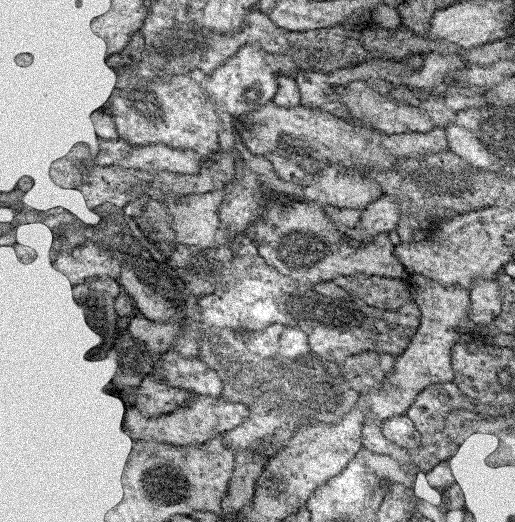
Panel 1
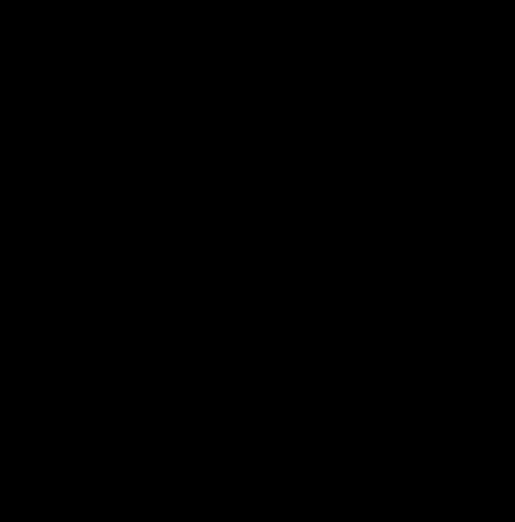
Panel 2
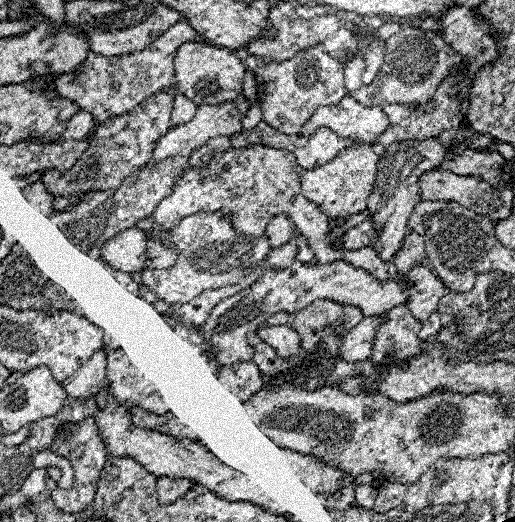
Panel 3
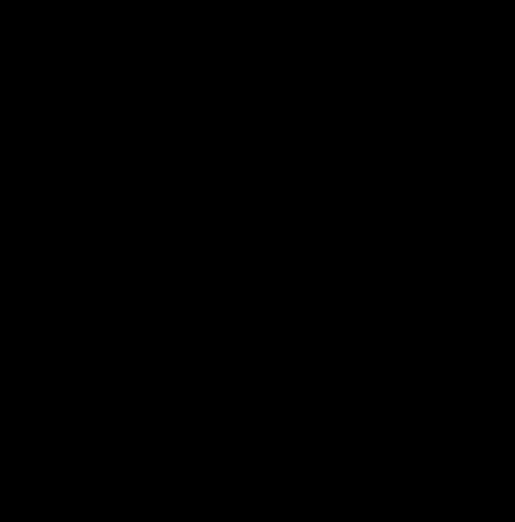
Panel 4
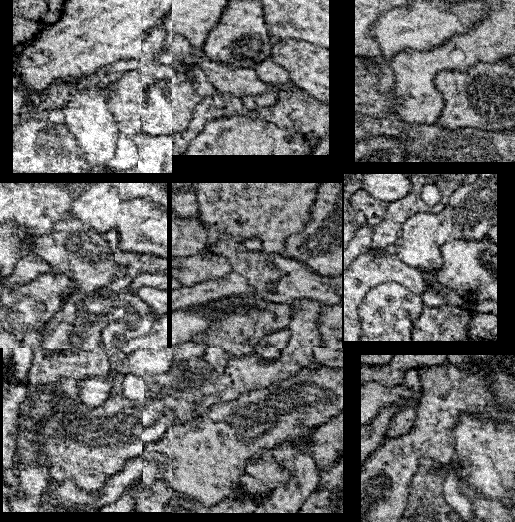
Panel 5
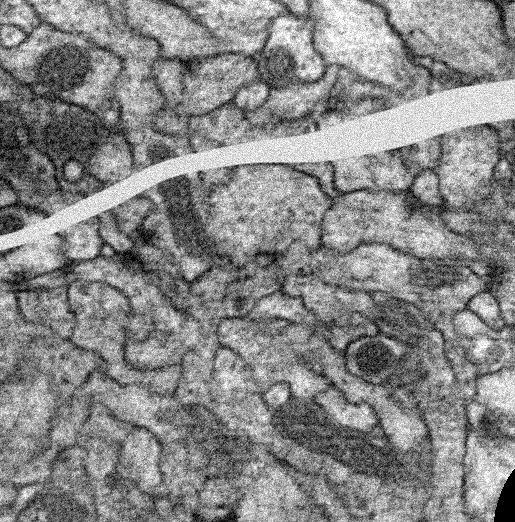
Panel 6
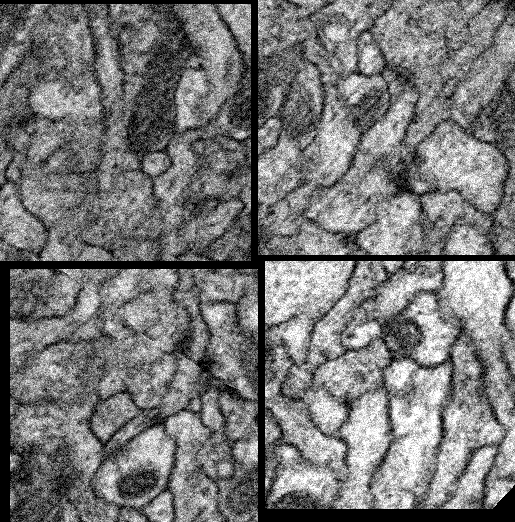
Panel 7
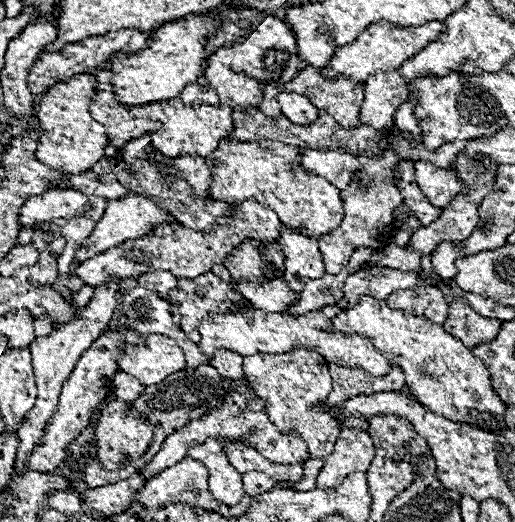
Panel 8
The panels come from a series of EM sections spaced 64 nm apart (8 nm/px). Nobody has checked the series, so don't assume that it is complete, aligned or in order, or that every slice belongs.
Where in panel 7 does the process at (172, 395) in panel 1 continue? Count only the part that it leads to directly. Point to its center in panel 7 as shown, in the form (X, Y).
(170, 188)

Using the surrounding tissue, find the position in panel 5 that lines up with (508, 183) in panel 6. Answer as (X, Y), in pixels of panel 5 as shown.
(47, 132)

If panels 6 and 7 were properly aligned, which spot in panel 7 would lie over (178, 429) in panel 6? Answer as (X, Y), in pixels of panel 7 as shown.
(65, 217)

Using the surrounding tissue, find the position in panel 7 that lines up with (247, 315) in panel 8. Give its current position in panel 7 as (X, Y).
(189, 203)

